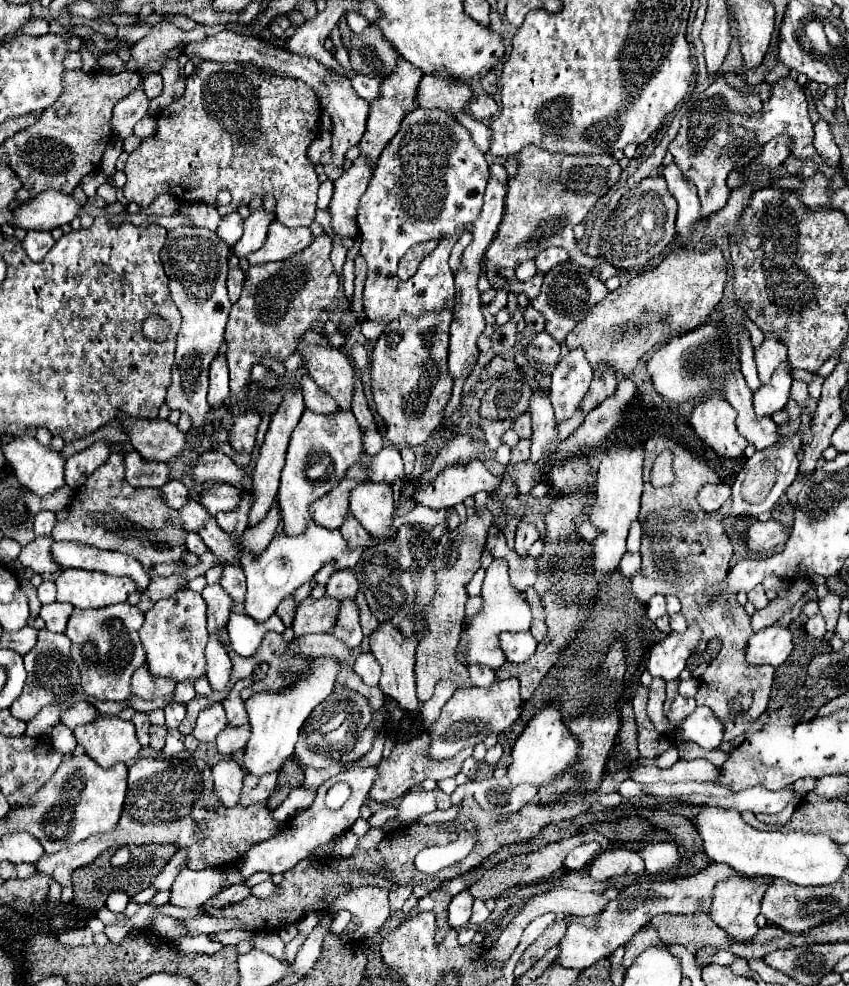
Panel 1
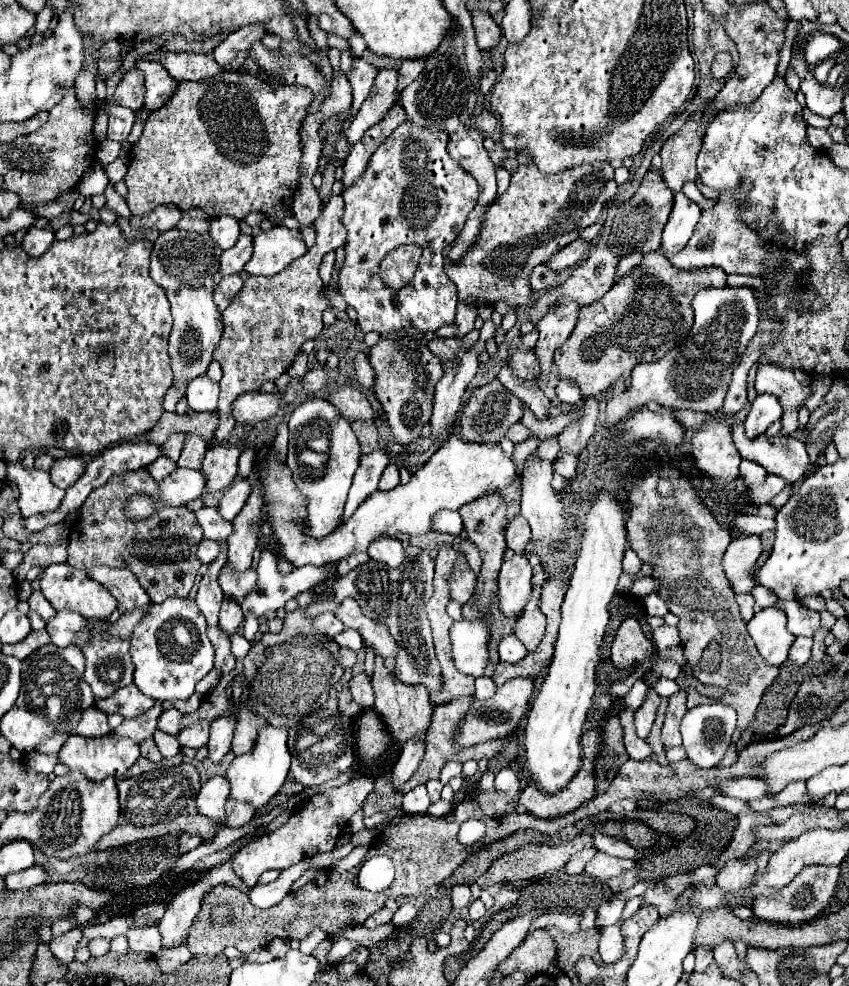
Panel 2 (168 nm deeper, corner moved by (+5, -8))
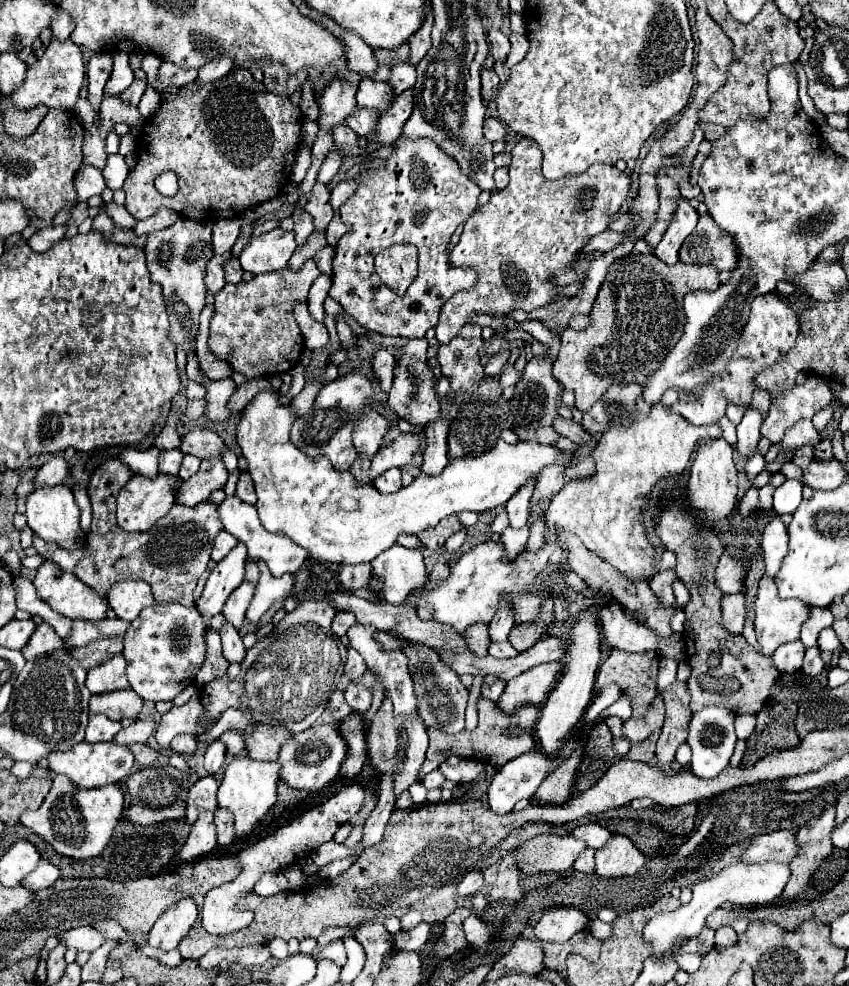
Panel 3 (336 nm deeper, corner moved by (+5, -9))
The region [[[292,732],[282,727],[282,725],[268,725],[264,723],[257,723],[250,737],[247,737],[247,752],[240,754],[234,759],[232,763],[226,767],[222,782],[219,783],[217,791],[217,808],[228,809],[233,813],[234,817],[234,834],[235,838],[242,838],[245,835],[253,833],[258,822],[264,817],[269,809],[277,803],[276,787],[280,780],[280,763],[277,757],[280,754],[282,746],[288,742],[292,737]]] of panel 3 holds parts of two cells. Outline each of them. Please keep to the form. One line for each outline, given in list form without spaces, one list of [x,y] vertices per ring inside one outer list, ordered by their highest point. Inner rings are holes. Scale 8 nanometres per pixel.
[[[257,723],[250,737],[247,737],[247,756],[258,761],[276,761],[282,746],[292,737],[292,732],[282,725]]]
[[[240,754],[226,767],[222,782],[217,791],[217,808],[228,809],[234,817],[235,838],[253,833],[258,822],[269,809],[277,803],[276,787],[280,780],[280,763],[276,761],[258,761]]]

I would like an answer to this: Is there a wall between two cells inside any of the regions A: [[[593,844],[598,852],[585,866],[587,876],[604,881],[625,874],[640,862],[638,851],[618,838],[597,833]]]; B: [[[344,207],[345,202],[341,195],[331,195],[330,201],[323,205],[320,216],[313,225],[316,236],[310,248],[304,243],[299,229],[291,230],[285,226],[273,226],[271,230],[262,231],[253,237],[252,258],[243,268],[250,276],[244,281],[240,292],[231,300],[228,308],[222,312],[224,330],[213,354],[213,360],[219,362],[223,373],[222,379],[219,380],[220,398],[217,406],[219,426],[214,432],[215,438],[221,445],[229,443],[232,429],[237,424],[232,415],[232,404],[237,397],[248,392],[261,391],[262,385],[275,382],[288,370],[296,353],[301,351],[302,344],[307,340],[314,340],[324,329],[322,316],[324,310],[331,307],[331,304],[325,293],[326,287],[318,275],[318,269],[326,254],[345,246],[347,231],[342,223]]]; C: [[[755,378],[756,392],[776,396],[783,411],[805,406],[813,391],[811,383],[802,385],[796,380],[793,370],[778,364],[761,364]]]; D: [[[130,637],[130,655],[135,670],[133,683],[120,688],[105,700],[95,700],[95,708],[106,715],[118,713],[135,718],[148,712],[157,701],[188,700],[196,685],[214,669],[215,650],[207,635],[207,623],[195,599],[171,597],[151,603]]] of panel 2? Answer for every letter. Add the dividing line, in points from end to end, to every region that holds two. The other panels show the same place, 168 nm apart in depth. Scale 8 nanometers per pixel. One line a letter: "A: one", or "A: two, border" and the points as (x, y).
A: two, border (598, 851), (603, 851), (616, 857), (629, 858), (635, 862)
B: two, border (309, 249), (273, 275), (250, 275)
C: one
D: two, border (133, 682), (144, 694), (149, 695), (156, 701)

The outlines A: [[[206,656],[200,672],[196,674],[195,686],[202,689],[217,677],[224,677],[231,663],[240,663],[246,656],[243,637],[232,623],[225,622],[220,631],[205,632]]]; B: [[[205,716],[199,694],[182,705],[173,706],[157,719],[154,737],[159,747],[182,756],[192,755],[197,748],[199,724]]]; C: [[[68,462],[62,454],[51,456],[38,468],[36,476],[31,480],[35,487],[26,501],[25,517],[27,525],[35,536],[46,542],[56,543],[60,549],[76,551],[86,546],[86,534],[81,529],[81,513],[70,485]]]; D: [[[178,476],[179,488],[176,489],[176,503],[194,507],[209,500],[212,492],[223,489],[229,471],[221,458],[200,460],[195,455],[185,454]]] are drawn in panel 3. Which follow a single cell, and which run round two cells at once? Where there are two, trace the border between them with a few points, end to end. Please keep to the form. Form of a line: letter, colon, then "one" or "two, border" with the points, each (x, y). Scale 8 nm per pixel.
A: two, border (219, 632), (221, 654), (230, 663)
B: two, border (198, 737), (187, 733), (178, 734), (169, 743), (168, 749)
C: two, border (69, 483), (45, 485), (35, 488)
D: two, border (201, 460), (194, 474), (180, 479)

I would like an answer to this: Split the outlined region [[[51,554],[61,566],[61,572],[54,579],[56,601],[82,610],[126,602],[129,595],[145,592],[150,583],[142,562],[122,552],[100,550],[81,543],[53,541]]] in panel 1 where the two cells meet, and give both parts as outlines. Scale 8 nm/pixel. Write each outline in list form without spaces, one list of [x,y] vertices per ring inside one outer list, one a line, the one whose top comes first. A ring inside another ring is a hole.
[[[53,541],[51,554],[61,569],[82,569],[130,578],[139,594],[145,592],[150,583],[142,562],[122,552],[100,550],[81,543]]]
[[[74,568],[61,569],[54,583],[56,601],[82,610],[120,604],[126,602],[129,595],[137,593],[130,578]]]

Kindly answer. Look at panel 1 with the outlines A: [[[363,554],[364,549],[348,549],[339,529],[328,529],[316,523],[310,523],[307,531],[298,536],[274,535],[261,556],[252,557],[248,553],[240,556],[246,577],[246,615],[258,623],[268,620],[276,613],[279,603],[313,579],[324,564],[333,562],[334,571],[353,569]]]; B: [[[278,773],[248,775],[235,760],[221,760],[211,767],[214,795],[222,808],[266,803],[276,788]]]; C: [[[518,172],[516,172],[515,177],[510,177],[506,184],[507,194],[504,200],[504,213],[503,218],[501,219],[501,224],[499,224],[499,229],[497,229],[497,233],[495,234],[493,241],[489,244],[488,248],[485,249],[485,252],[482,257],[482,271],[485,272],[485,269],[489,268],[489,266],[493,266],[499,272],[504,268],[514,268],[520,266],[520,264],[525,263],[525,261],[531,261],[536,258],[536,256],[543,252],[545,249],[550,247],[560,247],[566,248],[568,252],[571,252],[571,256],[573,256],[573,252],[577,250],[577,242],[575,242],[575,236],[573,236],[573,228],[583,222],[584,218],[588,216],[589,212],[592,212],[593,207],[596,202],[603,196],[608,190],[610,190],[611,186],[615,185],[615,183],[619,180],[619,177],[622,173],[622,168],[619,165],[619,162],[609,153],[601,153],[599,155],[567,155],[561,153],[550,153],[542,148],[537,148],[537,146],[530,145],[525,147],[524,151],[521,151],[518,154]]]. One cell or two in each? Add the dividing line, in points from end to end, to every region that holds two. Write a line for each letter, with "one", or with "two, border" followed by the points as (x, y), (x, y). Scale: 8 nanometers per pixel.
A: one
B: two, border (247, 774), (242, 780), (238, 804)
C: one

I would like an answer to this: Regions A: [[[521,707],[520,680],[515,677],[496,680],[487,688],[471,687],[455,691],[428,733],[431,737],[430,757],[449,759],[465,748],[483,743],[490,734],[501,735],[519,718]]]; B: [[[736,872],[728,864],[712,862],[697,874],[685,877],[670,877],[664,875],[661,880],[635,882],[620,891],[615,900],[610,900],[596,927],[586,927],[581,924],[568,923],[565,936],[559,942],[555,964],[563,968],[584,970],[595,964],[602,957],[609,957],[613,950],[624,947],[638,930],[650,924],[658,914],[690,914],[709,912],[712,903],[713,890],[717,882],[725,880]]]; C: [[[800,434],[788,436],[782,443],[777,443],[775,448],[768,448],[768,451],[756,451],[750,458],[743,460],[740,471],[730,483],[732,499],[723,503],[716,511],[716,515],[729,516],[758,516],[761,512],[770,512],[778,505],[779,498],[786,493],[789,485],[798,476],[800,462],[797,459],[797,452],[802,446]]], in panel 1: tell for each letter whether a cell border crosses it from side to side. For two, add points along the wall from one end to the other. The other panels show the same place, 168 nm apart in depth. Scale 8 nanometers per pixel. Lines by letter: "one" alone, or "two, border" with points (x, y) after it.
A: one
B: one
C: one

